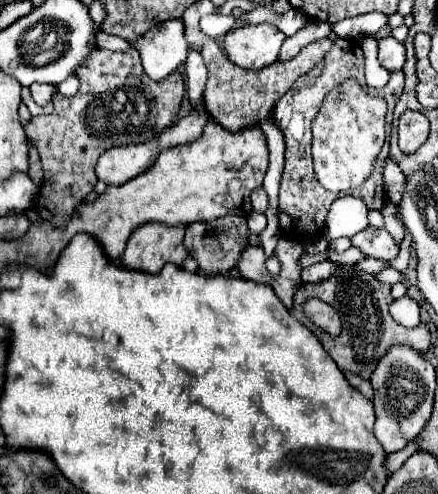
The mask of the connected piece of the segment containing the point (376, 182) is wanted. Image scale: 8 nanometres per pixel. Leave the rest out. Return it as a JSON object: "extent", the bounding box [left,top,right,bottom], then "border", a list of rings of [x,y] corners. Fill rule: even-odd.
{"extent":[352,142,388,210],"border":[[[388,142],[382,146],[382,152],[376,160],[376,166],[374,166],[374,172],[370,174],[370,178],[366,178],[366,182],[352,190],[352,194],[360,200],[364,200],[364,204],[368,206],[368,210],[380,210],[382,204],[384,204],[384,182],[382,182],[382,164],[388,156]]]}

